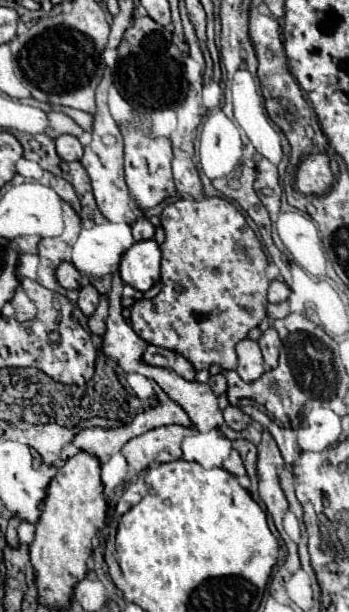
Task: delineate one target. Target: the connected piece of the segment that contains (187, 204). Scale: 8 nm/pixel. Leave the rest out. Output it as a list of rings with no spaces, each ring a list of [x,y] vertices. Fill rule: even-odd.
[[[182,198],[166,206],[160,220],[166,234],[166,240],[160,246],[162,288],[152,300],[134,302],[132,314],[130,314],[134,332],[148,344],[182,354],[194,366],[196,372],[208,370],[212,364],[218,364],[222,370],[236,370],[244,382],[258,380],[266,372],[266,366],[262,360],[260,346],[248,340],[246,336],[252,328],[260,326],[260,322],[266,318],[266,304],[268,304],[266,290],[270,282],[264,274],[268,262],[266,262],[266,254],[262,250],[260,240],[256,238],[252,228],[246,224],[246,218],[224,198],[202,198],[200,202]],[[174,282],[182,282],[186,292],[184,294],[174,292]]]

